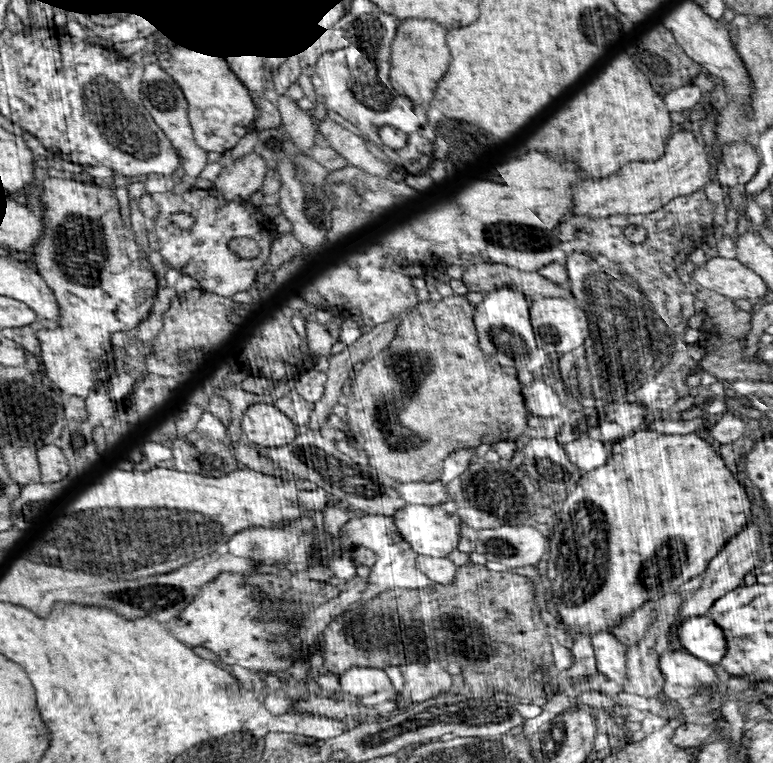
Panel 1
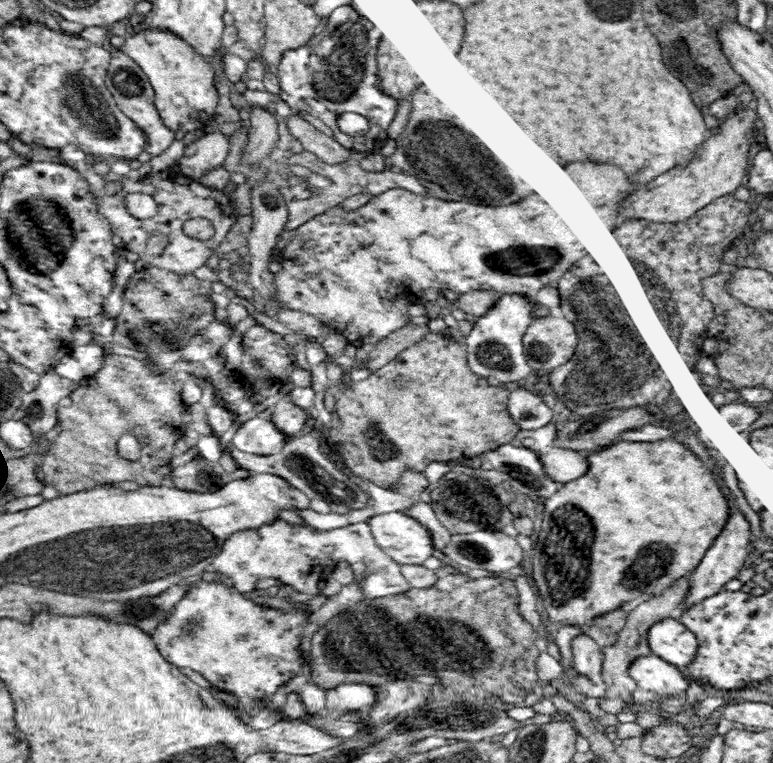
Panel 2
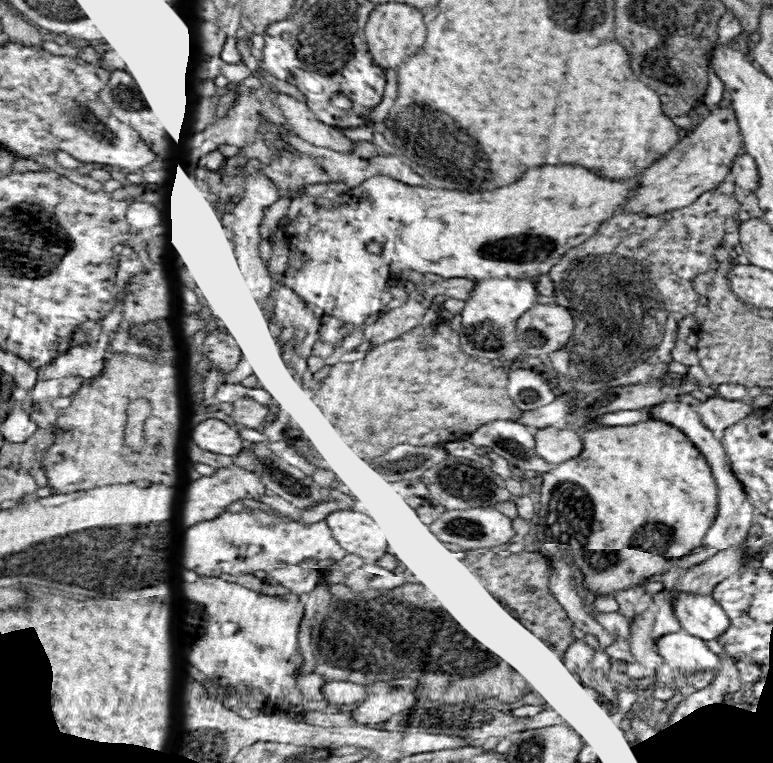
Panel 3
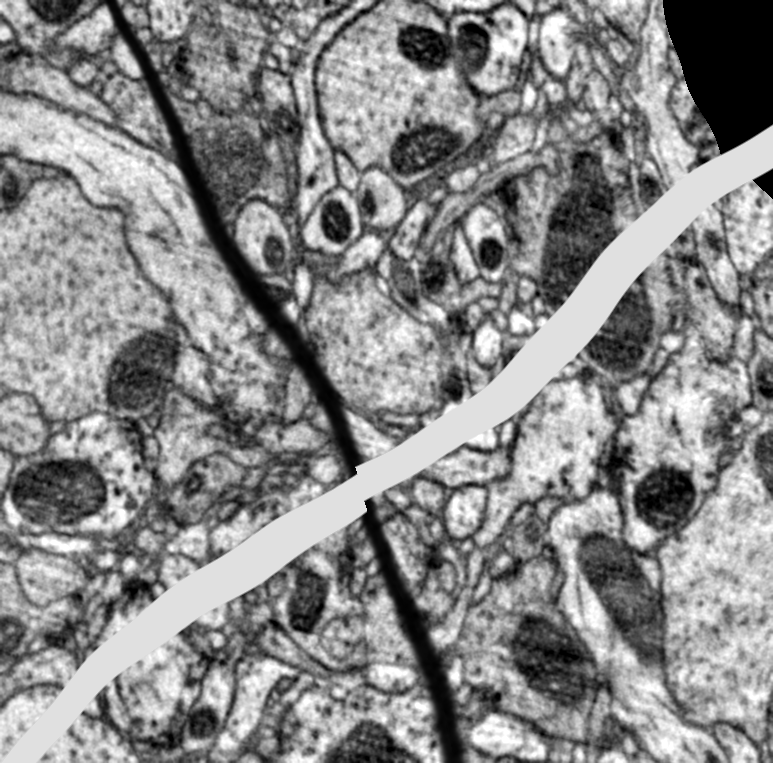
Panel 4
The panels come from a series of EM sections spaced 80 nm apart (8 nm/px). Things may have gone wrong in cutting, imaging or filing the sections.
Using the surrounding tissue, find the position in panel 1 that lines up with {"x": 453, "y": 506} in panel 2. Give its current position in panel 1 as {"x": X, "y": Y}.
{"x": 472, "y": 497}

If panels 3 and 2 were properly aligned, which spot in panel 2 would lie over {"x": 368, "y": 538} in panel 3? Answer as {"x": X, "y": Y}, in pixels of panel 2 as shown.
{"x": 403, "y": 539}

